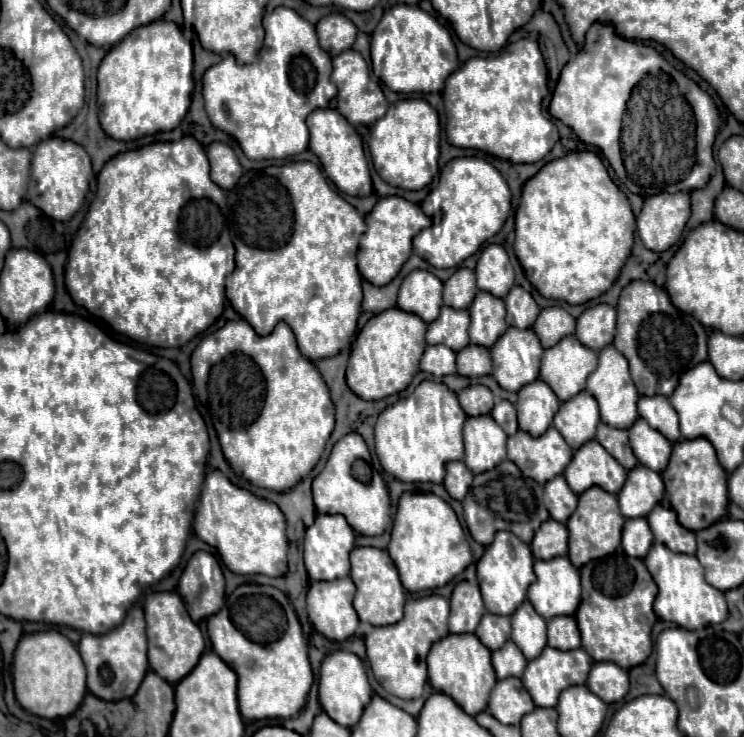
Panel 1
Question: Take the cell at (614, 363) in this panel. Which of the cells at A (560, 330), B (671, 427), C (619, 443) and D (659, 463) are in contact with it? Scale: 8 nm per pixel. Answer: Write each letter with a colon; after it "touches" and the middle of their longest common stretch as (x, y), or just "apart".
A: apart
B: touches (636, 406)
C: touches (613, 425)
D: touches (632, 423)

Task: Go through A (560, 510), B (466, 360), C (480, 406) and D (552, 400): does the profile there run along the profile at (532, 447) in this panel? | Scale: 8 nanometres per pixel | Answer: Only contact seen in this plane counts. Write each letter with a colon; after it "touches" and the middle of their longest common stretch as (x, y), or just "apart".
A: touches (551, 478)
B: apart
C: apart
D: touches (535, 434)

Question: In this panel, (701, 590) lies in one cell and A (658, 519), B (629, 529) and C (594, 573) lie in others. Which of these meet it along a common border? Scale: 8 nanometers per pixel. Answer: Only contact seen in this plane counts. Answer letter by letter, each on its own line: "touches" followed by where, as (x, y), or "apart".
A: touches (672, 549)
B: touches (649, 549)
C: touches (655, 585)

